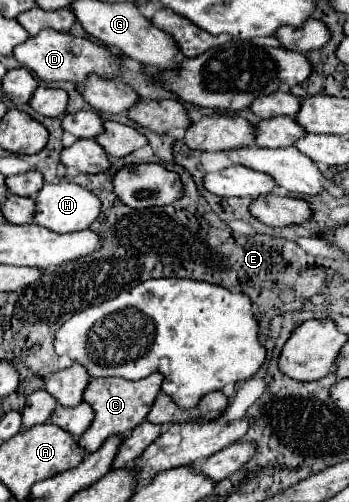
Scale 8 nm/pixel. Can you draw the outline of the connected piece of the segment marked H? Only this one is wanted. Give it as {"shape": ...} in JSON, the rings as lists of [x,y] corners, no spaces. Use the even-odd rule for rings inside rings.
{"shape":[[[61,182],[61,184],[45,184],[37,194],[37,218],[35,224],[51,228],[53,232],[77,232],[89,228],[101,214],[101,200],[91,190],[75,184],[75,182]]]}

